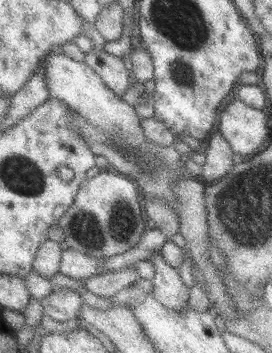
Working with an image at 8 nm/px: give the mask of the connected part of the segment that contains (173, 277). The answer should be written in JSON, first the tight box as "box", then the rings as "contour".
{"box":[152,251,190,310],"contour":[[[162,251],[152,257],[154,266],[153,295],[170,310],[184,310],[190,298],[190,289],[183,283],[179,269],[167,265]]]}

